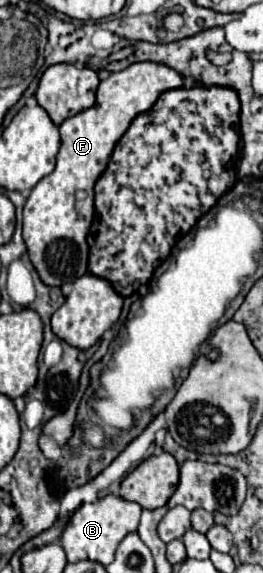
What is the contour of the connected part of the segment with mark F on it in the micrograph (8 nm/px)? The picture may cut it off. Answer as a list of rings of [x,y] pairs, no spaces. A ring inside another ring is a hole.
[[[151,61],[133,63],[99,83],[93,107],[59,125],[61,149],[57,153],[55,171],[33,187],[23,209],[23,239],[27,253],[45,285],[61,287],[87,273],[87,231],[93,221],[93,185],[105,171],[115,143],[127,131],[135,115],[151,109],[161,93],[179,89],[181,85],[183,77],[167,65]]]

